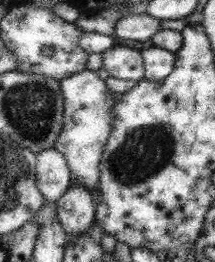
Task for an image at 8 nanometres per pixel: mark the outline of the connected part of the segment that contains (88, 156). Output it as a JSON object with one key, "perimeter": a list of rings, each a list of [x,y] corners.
{"perimeter":[[[81,70],[73,75],[66,75],[58,82],[63,98],[63,113],[61,131],[53,148],[66,159],[71,186],[83,186],[97,205],[98,159],[102,157],[103,146],[110,130],[110,113],[113,111],[115,100],[111,98],[112,93],[106,88],[105,82],[94,71]]]}

